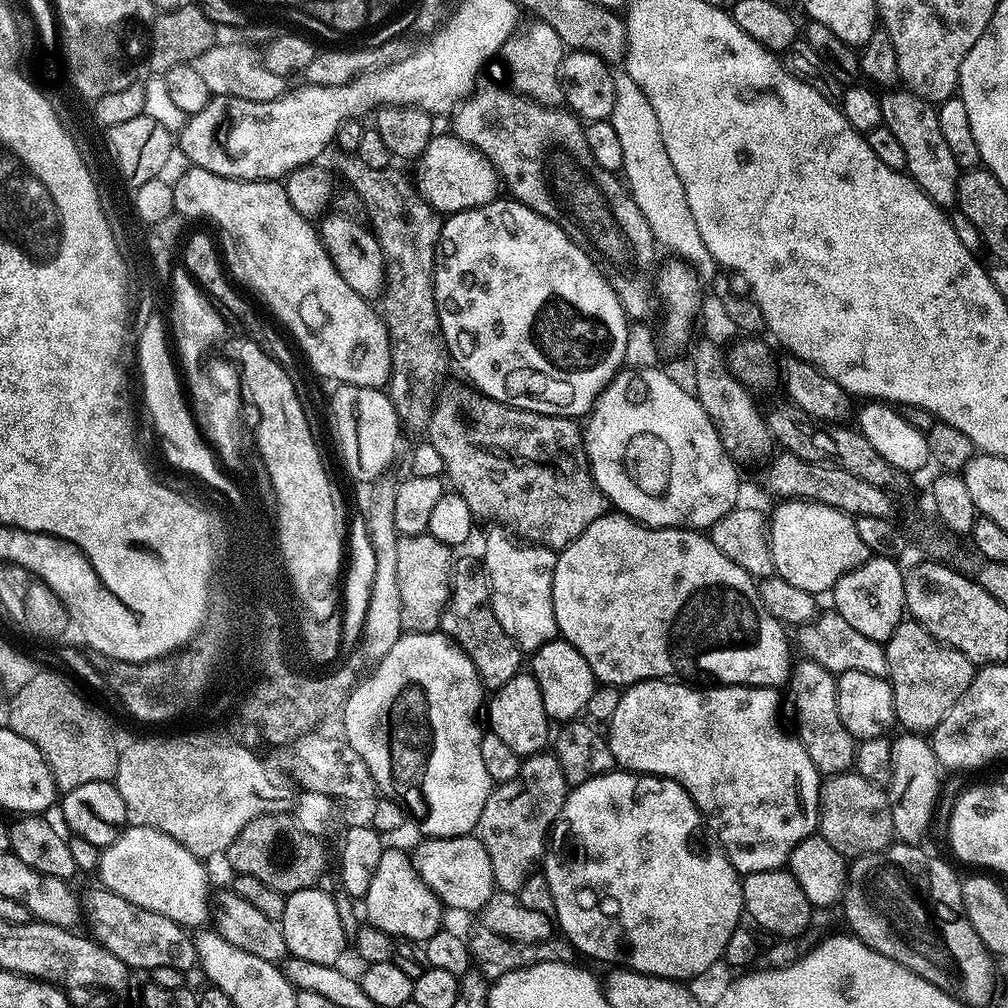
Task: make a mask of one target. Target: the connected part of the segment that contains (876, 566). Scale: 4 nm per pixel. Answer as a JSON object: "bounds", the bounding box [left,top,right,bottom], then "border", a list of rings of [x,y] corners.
{"bounds":[830,556,906,642],"border":[[[872,556],[862,566],[838,578],[830,593],[830,599],[836,603],[833,604],[835,612],[846,618],[846,622],[850,622],[850,626],[854,626],[858,634],[871,640],[887,642],[906,616],[904,572],[896,563],[890,556]]]}

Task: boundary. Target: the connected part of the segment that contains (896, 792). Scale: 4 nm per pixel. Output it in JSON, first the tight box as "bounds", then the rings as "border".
{"bounds":[886,734,942,844],"border":[[[900,734],[892,746],[892,778],[886,785],[890,802],[890,818],[895,839],[901,844],[921,843],[932,824],[936,799],[940,796],[942,769],[931,743],[920,734]]]}

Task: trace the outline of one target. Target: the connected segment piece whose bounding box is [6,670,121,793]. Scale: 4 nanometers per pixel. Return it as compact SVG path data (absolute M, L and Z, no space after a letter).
M39 670L11 698L12 713L6 720L7 727L42 750L42 758L46 758L61 793L78 790L86 782L115 781L121 745L112 737L112 724L102 709L76 693L66 677Z

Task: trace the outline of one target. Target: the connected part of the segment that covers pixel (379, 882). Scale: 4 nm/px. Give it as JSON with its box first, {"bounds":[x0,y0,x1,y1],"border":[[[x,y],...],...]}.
{"bounds":[362,846,446,942],"border":[[[392,846],[385,847],[382,858],[378,858],[378,870],[374,870],[370,890],[362,897],[362,912],[367,923],[388,936],[421,942],[441,931],[440,919],[446,915],[434,890],[418,874],[413,857]]]}

